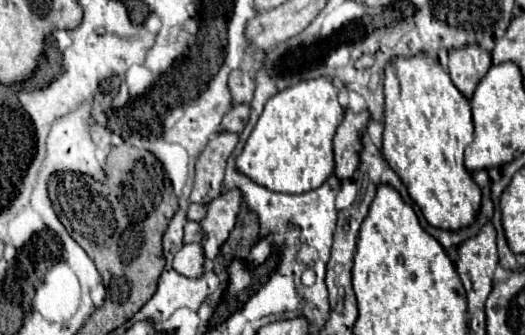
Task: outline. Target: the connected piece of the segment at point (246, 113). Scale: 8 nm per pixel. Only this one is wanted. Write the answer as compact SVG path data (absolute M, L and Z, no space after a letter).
M242 103L242 105L236 105L232 107L224 119L222 119L222 129L224 131L234 131L234 133L240 133L244 129L244 125L248 123L248 117L250 117L250 105Z

